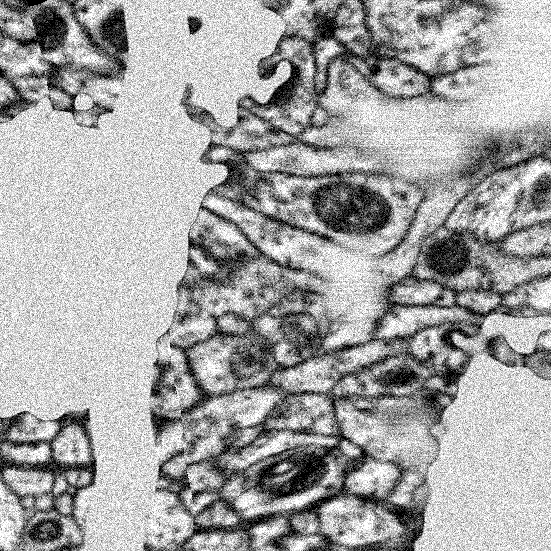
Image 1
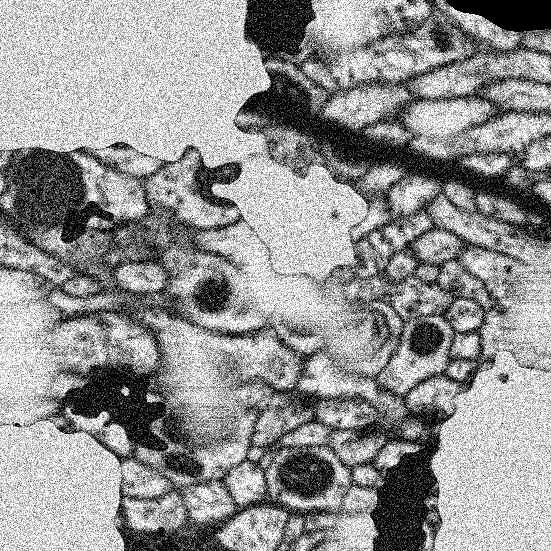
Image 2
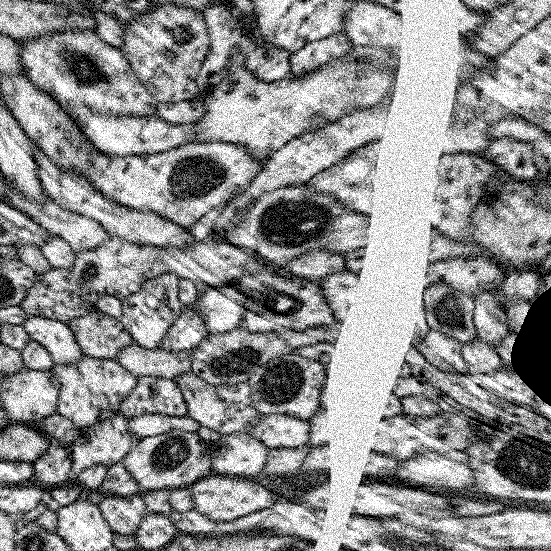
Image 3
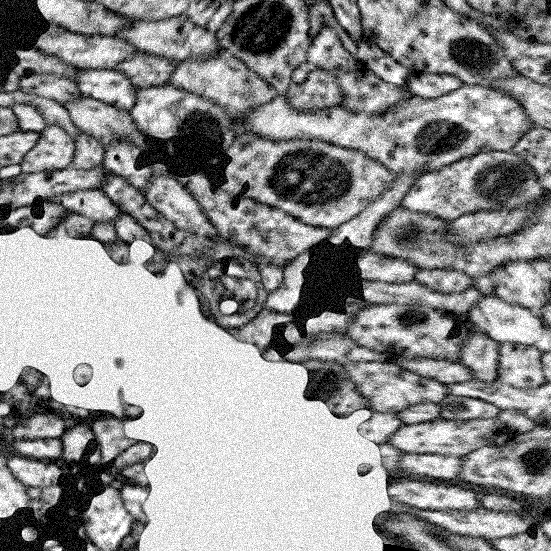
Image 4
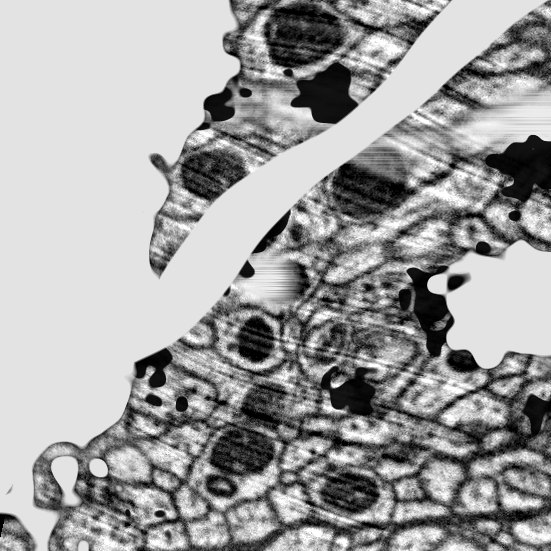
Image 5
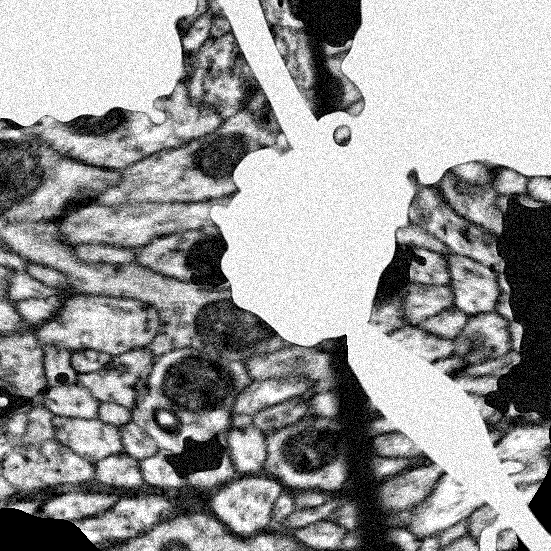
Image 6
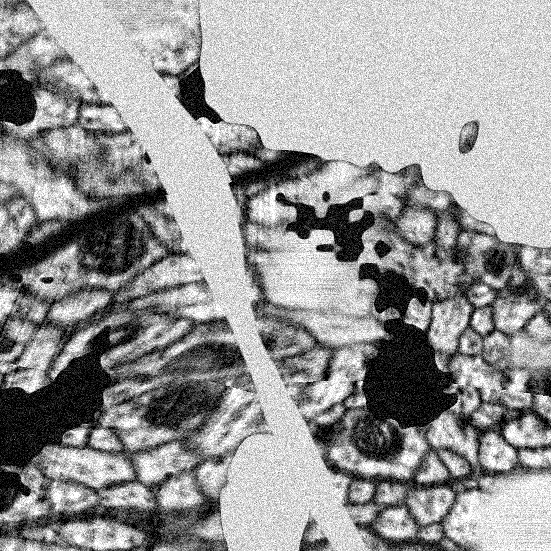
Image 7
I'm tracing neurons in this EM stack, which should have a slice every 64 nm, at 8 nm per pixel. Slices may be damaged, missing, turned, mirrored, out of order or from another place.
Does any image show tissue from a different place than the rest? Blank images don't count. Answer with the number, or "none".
none

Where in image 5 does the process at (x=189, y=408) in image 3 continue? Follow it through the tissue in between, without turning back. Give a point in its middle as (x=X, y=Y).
(x=240, y=462)

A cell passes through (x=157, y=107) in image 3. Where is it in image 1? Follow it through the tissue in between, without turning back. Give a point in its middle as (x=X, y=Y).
(x=333, y=133)

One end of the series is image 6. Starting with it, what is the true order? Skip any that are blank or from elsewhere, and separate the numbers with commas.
6, 5, 2, 4, 1, 7, 3

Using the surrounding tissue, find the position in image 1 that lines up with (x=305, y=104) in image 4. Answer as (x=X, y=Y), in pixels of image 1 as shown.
(x=329, y=145)

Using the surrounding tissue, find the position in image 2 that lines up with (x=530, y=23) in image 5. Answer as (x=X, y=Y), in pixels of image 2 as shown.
(x=451, y=52)

